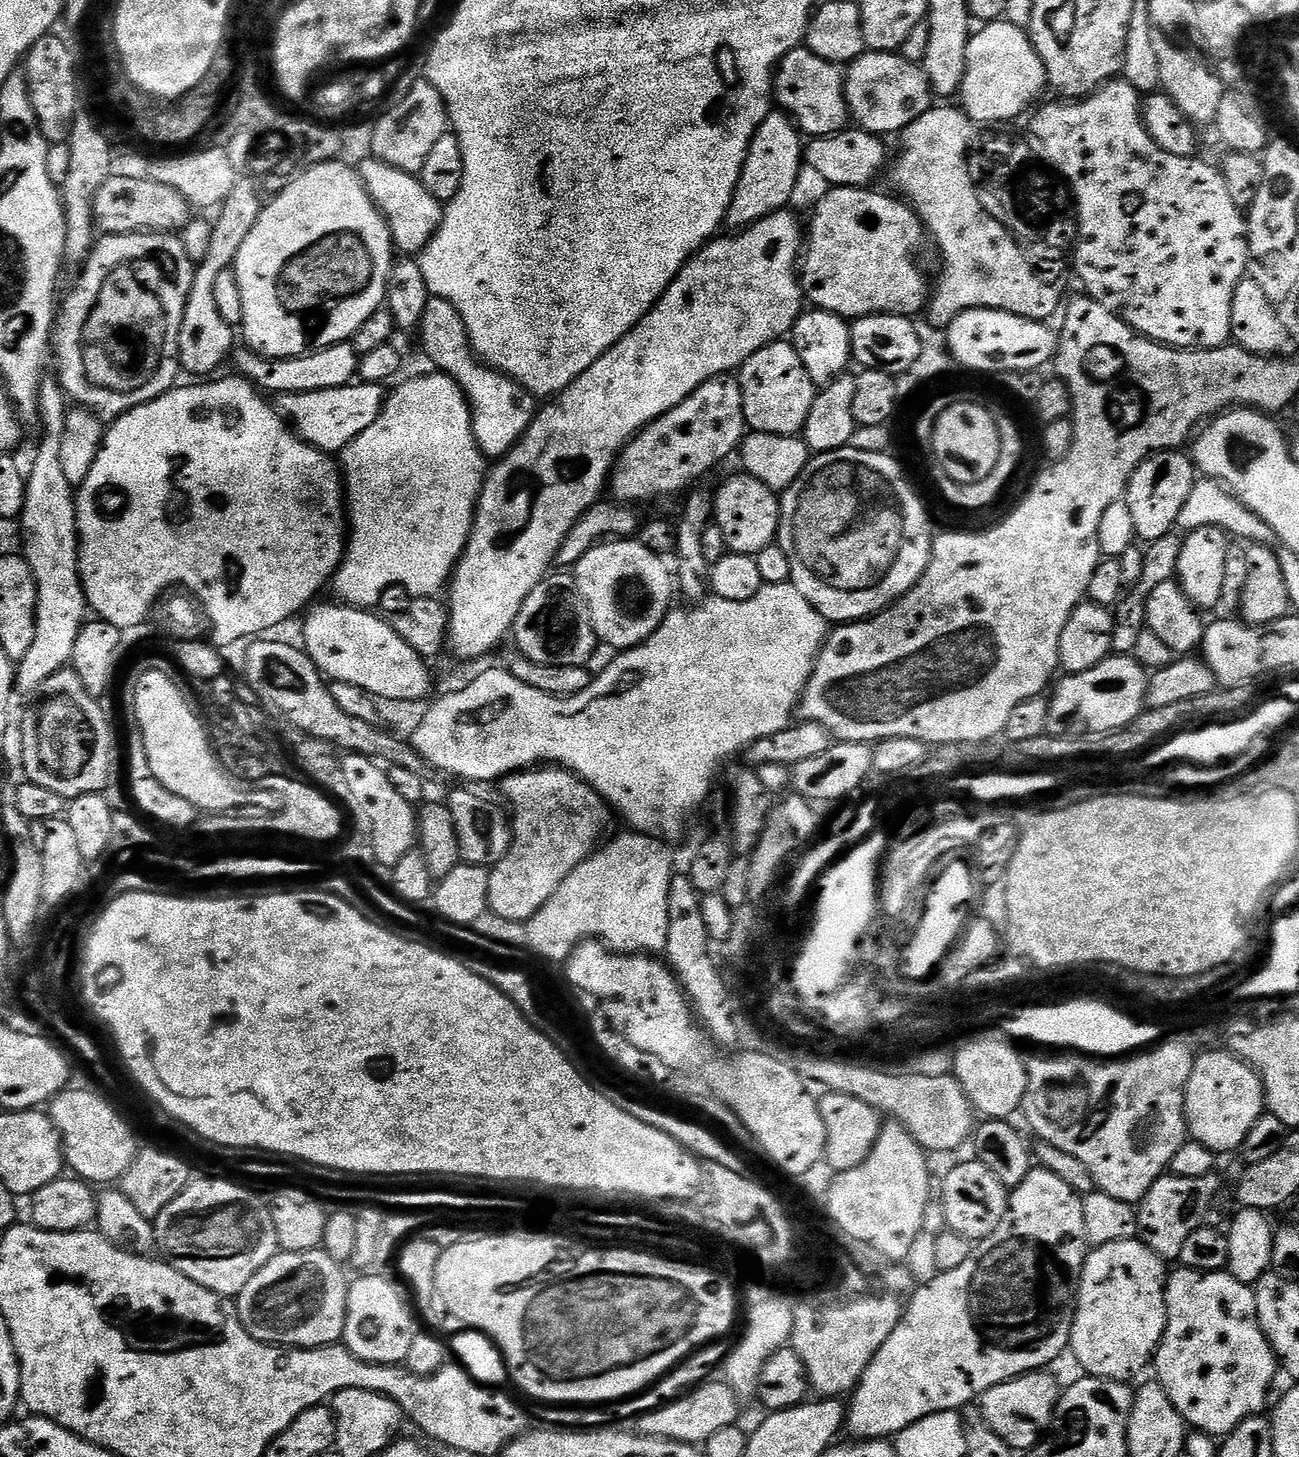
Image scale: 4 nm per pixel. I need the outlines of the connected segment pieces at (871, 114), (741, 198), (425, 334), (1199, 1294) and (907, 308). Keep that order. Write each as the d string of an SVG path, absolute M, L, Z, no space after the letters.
M865 51L846 68L844 93L848 99L851 119L865 132L903 133L918 117L933 107L934 93L927 76L917 65L891 52Z
M769 111L748 147L744 169L740 171L738 186L728 207L727 227L743 230L764 216L769 216L771 212L787 209L796 192L796 183L800 180L800 164L802 168L805 156L806 144L800 129L796 127L796 121L783 111Z
M437 296L429 299L418 335L425 354L440 367L437 369L445 376L453 376L464 391L464 397L472 407L472 429L481 452L488 458L504 456L532 425L538 411L537 397L525 390L517 380L489 368L481 361L472 348L472 339L462 322L462 314L458 314L450 302Z
M1183 1266L1168 1277L1166 1306L1168 1325L1160 1345L1156 1347L1155 1383L1170 1394L1174 1410L1182 1414L1189 1429L1213 1438L1223 1438L1234 1431L1243 1420L1261 1415L1268 1404L1268 1391L1276 1380L1278 1361L1270 1342L1256 1320L1256 1294L1249 1285L1234 1278L1227 1270L1199 1273Z
M835 186L827 189L828 193L816 204L816 209L812 212L812 221L806 224L806 255L802 260L802 271L799 273L800 286L804 289L804 294L809 305L815 306L821 312L833 312L844 317L851 322L860 319L861 316L907 316L916 318L927 309L930 299L930 280L924 277L924 272L920 269L920 264L916 261L916 255L920 252L920 247L926 241L926 229L921 222L916 211L903 199L895 195L887 196L884 192L872 192L871 187L866 188L838 188Z

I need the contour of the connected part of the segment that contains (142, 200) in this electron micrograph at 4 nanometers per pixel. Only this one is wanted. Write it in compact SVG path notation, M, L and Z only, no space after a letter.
M113 174L98 190L96 201L92 207L92 219L97 229L109 236L126 234L127 232L170 232L179 233L189 222L190 205L178 190L166 186L162 182L143 180L141 176L129 174L119 176Z

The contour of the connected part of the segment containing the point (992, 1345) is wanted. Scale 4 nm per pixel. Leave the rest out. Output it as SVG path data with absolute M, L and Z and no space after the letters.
M1036 1166L1028 1173L1028 1177L1019 1184L1017 1188L1011 1189L1008 1197L1008 1212L1002 1218L998 1230L990 1234L985 1240L979 1241L973 1247L970 1258L958 1266L958 1270L941 1272L921 1283L919 1287L911 1293L912 1301L906 1304L903 1309L898 1326L894 1326L894 1334L882 1342L882 1350L874 1354L870 1366L862 1374L860 1383L856 1385L851 1393L850 1403L846 1408L846 1428L853 1432L856 1440L883 1440L885 1438L894 1438L906 1426L926 1418L930 1414L939 1412L954 1412L964 1408L965 1405L971 1405L973 1401L981 1397L984 1392L991 1387L998 1386L999 1383L1006 1383L1017 1376L1024 1376L1028 1372L1047 1369L1052 1359L1058 1357L1058 1354L1066 1347L1069 1347L1072 1338L1072 1323L1076 1313L1076 1295L1080 1289L1080 1275L1084 1269L1084 1257L1088 1255L1090 1245L1086 1238L1086 1222L1082 1222L1082 1197L1080 1193L1070 1190L1058 1174L1050 1170Z

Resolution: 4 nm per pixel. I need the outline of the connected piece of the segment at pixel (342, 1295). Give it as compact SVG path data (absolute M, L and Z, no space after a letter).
M320 1248L314 1250L306 1250L305 1252L286 1252L277 1251L274 1258L270 1258L270 1262L266 1262L266 1266L262 1266L262 1270L258 1270L258 1274L254 1274L254 1278L250 1278L250 1282L246 1282L246 1286L242 1289L236 1300L236 1309L240 1315L240 1321L246 1331L254 1338L258 1338L263 1344L271 1344L273 1346L283 1346L286 1348L324 1348L328 1344L339 1344L344 1339L344 1327L346 1326L346 1302L348 1301L348 1285L349 1277L344 1277L345 1269L338 1262L334 1262L334 1258L330 1258Z

